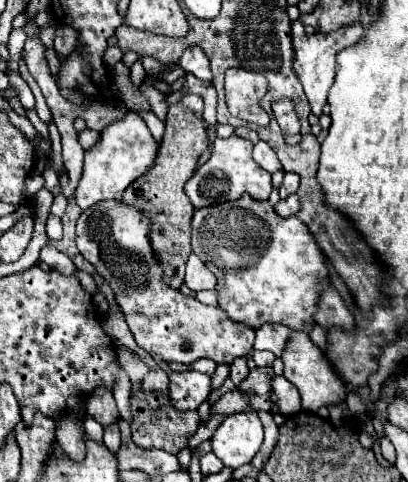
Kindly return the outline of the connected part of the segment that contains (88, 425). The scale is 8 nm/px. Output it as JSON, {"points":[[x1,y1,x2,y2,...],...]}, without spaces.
{"points":[[84,417,84,431,92,437,92,439,102,439,102,425,98,421,94,421,92,417]]}

